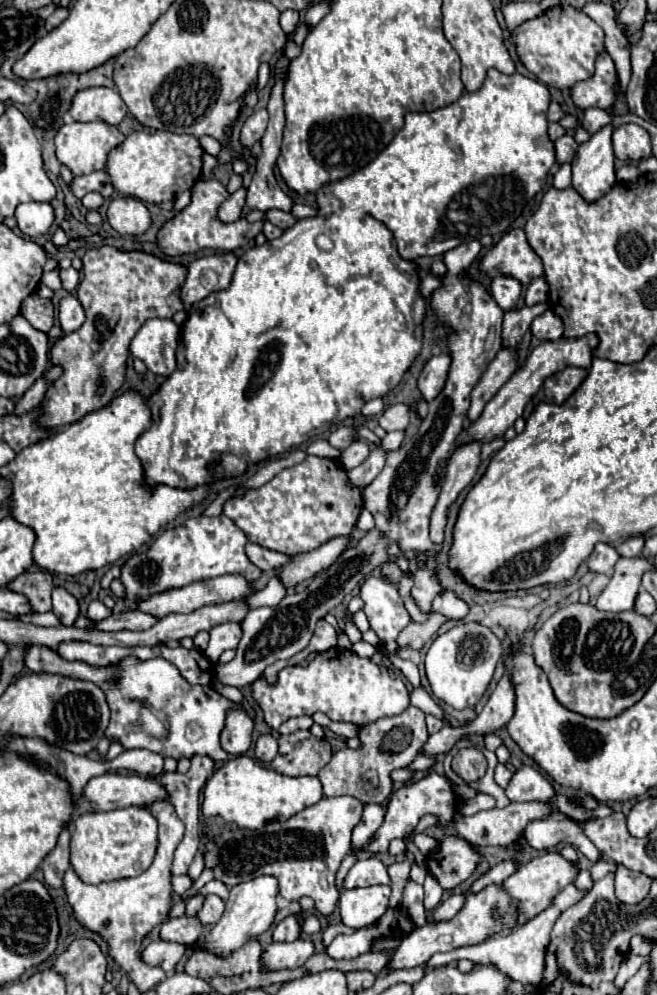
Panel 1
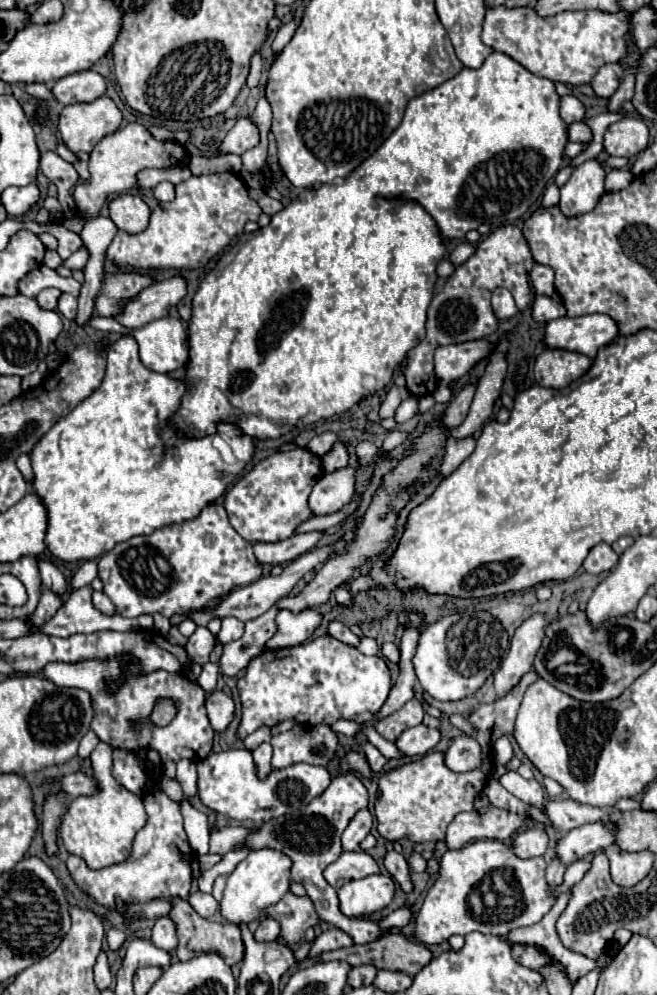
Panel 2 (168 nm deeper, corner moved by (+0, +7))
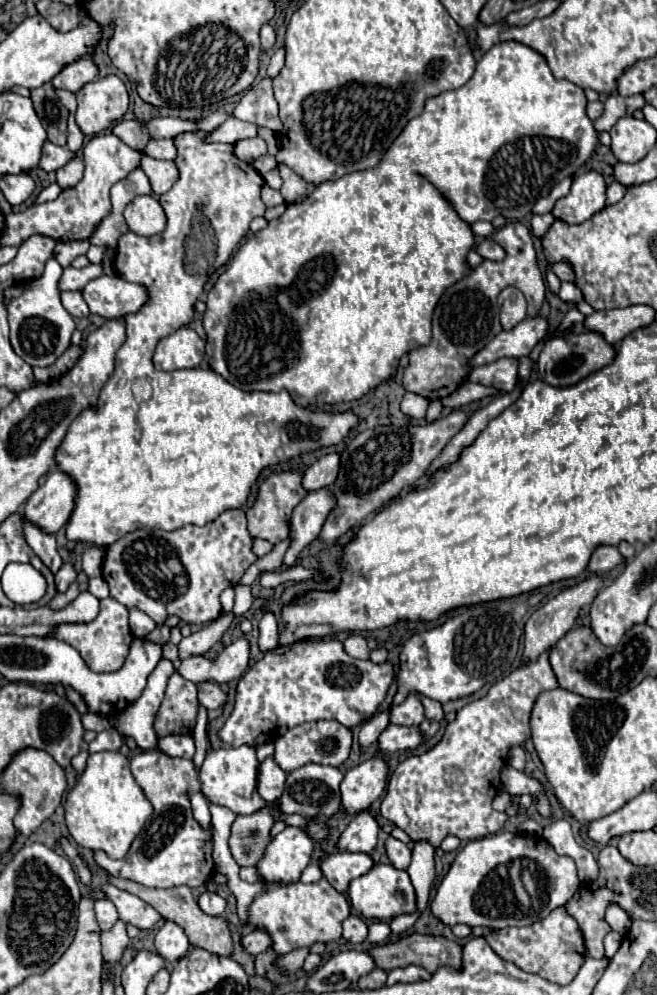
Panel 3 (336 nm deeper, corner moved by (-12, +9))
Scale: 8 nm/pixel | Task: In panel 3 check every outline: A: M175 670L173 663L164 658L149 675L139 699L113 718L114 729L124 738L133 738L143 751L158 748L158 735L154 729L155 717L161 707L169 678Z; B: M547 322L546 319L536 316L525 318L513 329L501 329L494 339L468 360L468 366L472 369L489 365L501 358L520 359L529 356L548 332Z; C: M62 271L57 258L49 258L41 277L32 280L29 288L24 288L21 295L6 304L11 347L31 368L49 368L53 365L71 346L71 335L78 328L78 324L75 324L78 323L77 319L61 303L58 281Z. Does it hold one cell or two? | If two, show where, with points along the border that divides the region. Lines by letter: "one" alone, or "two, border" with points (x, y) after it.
A: one
B: one
C: one

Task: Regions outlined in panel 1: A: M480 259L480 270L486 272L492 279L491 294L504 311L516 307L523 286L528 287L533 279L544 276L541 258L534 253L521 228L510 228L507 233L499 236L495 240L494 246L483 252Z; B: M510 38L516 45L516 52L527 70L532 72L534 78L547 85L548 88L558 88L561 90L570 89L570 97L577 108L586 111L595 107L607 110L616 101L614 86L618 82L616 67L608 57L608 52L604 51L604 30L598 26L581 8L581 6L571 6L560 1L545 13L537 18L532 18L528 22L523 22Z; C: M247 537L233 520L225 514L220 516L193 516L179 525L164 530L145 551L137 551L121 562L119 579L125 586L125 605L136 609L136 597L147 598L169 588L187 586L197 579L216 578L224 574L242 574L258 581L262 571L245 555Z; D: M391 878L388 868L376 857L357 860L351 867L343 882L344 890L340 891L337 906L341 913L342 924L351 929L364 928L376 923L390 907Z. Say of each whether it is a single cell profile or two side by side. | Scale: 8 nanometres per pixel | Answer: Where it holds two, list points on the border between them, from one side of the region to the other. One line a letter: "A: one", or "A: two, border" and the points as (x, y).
A: two, border (491, 278), (494, 275), (505, 273), (516, 277), (522, 286)
B: two, border (603, 51), (595, 57), (591, 75), (584, 80), (576, 81), (569, 88)
C: one
D: two, border (389, 885), (373, 884), (344, 889)

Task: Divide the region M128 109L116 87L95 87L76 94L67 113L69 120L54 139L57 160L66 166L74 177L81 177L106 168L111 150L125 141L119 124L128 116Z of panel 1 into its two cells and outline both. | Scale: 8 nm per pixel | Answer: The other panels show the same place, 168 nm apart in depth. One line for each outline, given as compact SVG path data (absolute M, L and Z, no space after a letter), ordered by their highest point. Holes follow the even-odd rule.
M95 87L76 94L67 116L71 121L102 121L117 127L128 114L127 106L116 87Z
M67 121L57 132L54 139L57 160L66 166L74 177L81 177L106 168L111 150L125 141L118 127L106 122Z

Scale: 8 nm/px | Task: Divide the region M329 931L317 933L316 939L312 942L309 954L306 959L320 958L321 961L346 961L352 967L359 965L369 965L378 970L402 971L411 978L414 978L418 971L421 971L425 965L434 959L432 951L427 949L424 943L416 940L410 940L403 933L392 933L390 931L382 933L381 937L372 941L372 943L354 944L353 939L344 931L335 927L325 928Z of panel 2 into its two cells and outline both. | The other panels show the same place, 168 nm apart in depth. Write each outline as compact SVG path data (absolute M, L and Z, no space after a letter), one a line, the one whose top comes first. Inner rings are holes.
M335 927L325 928L329 931L323 931L323 933L317 933L316 939L312 942L312 946L309 949L309 954L306 959L320 958L322 953L334 951L335 949L342 949L343 947L350 947L353 945L353 939L344 931L338 930Z
M390 931L382 933L381 937L372 941L372 943L365 944L353 944L350 947L343 947L342 949L335 949L322 953L320 960L334 961L341 960L346 961L352 967L359 965L369 965L375 967L378 970L389 970L389 971L402 971L411 978L414 978L418 971L421 971L425 965L434 959L433 953L431 953L424 943L416 940L410 940L405 937L403 933L392 933Z

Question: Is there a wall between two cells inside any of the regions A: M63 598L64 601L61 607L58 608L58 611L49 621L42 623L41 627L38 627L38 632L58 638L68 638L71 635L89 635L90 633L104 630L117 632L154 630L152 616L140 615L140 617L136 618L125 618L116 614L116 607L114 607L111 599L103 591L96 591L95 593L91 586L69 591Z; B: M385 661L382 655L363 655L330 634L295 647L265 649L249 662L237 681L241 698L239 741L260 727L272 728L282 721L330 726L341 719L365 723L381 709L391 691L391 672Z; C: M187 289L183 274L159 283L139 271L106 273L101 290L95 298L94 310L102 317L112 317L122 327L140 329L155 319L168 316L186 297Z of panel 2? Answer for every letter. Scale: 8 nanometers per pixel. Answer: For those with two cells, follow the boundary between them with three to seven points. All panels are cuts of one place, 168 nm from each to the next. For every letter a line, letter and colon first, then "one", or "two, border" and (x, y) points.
A: two, border (94, 592), (91, 595), (92, 604), (103, 614), (115, 614)
B: one
C: two, border (154, 282), (129, 298), (112, 318)

